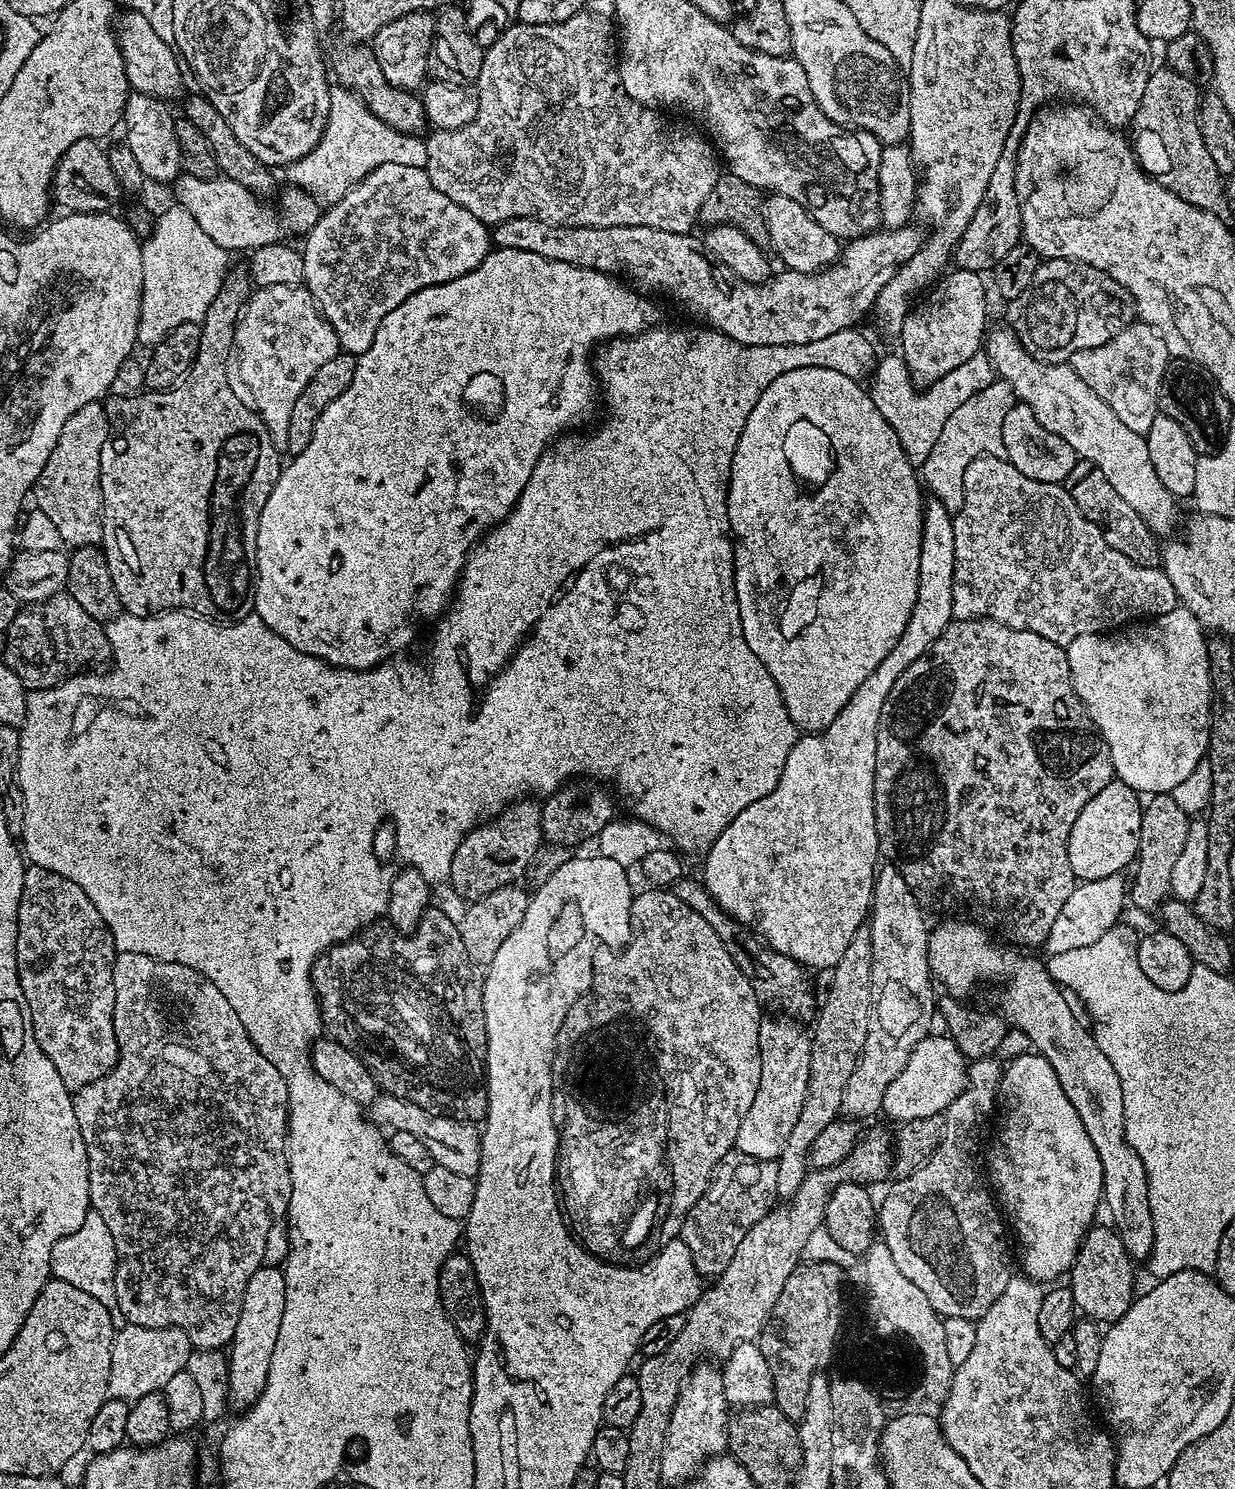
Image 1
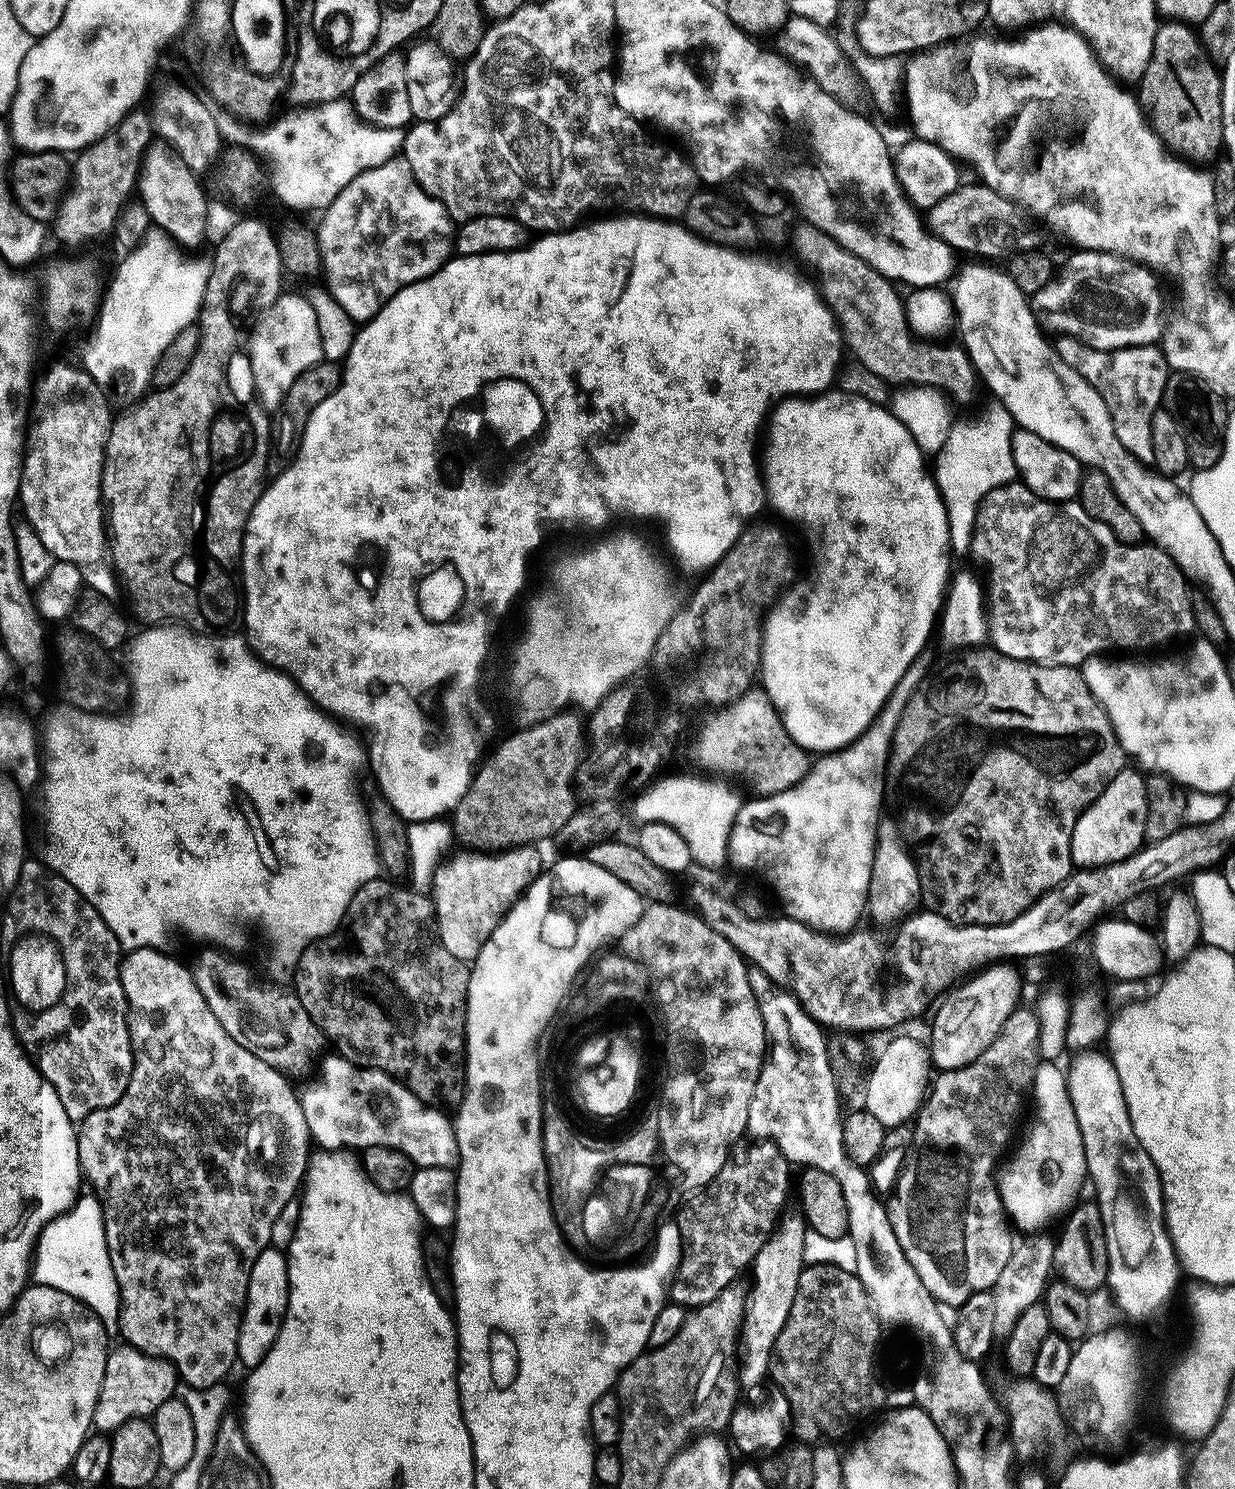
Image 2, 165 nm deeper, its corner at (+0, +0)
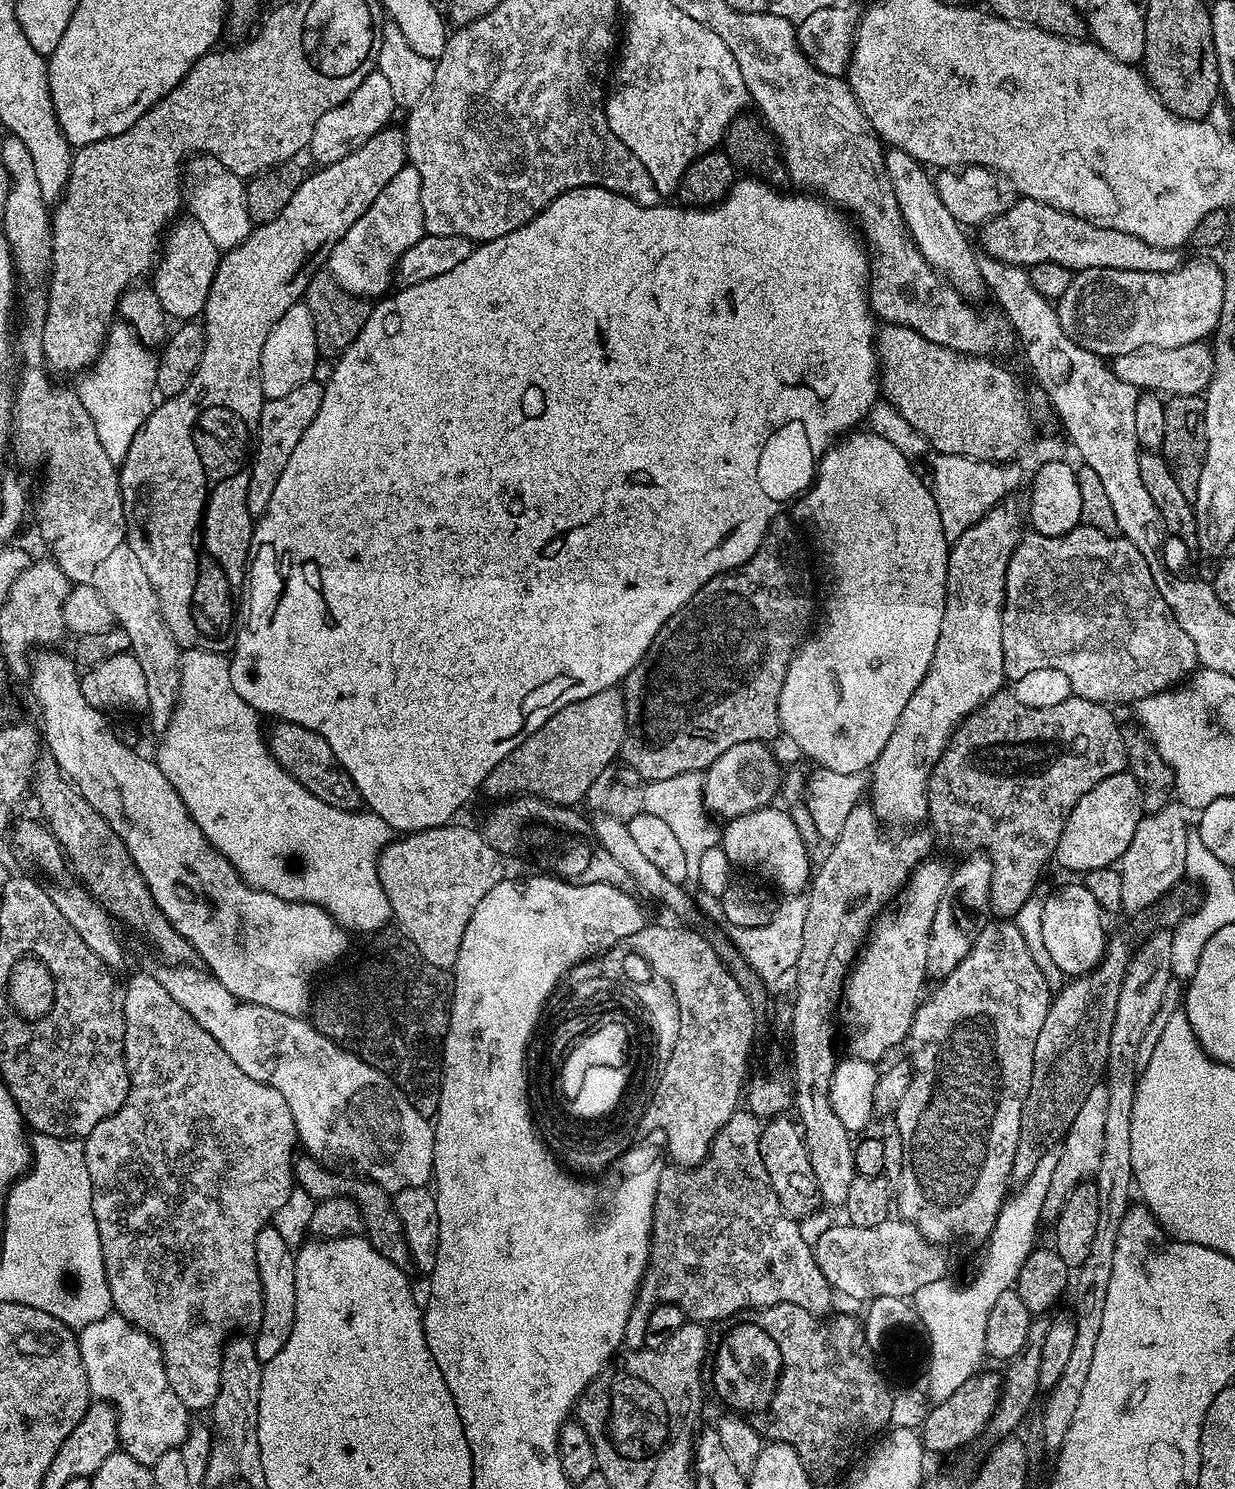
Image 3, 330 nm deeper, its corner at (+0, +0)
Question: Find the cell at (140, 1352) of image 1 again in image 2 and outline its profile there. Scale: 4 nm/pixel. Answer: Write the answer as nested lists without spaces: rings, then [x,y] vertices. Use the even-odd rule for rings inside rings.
[[[113,1347],[106,1358],[106,1370],[92,1415],[92,1428],[100,1434],[112,1434],[130,1419],[151,1417],[177,1391],[176,1368],[169,1360],[147,1356],[137,1348],[119,1347]]]

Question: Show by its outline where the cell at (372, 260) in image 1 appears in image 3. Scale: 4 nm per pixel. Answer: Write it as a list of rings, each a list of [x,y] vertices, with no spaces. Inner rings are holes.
[[[406,166],[402,170],[398,170],[394,174],[394,178],[390,178],[386,182],[386,186],[380,188],[378,198],[374,198],[370,210],[366,210],[346,230],[346,234],[341,236],[330,254],[330,258],[327,260],[326,268],[347,292],[365,298],[373,298],[372,296],[380,298],[393,287],[391,284],[394,284],[396,263],[402,258],[402,254],[406,254],[410,250],[410,246],[414,246],[414,242],[418,242],[426,235],[424,231],[422,202],[420,201],[421,194],[422,178],[418,174],[418,170],[411,166]]]

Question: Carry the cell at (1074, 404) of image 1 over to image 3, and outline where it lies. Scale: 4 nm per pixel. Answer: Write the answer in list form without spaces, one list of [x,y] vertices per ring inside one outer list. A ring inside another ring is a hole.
[[[897,148],[889,149],[884,156],[884,165],[887,168],[887,176],[890,178],[892,187],[894,187],[895,198],[898,200],[899,209],[902,210],[903,220],[907,224],[908,232],[912,240],[919,248],[927,262],[942,277],[945,283],[956,289],[961,296],[968,300],[976,300],[981,293],[985,293],[984,279],[981,277],[977,268],[977,257],[974,254],[965,234],[962,232],[963,227],[960,222],[950,214],[946,209],[945,203],[942,202],[941,196],[938,195],[935,181],[929,172],[919,160],[916,160],[908,152],[900,151]]]

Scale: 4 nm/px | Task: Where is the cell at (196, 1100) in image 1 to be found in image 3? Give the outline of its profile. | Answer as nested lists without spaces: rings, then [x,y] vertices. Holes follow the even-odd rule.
[[[155,975],[136,976],[128,984],[128,989],[124,992],[124,1005],[122,1002],[122,1011],[124,1013],[124,1061],[128,1067],[128,1093],[126,1094],[126,1102],[122,1102],[122,1106],[112,1116],[108,1116],[102,1122],[98,1122],[98,1126],[94,1126],[94,1130],[90,1130],[90,1134],[83,1137],[84,1157],[86,1158],[86,1170],[90,1170],[90,1182],[92,1183],[92,1209],[94,1210],[94,1218],[98,1222],[98,1234],[102,1242],[102,1254],[104,1255],[104,1273],[108,1275],[108,1289],[112,1295],[112,1307],[119,1315],[125,1316],[128,1321],[147,1332],[156,1344],[162,1350],[164,1355],[164,1364],[168,1368],[168,1377],[170,1378],[170,1386],[174,1386],[174,1394],[178,1394],[178,1398],[182,1398],[182,1402],[188,1408],[189,1413],[196,1414],[203,1410],[211,1409],[212,1404],[218,1398],[218,1390],[222,1382],[222,1354],[224,1346],[230,1339],[228,1331],[231,1328],[240,1327],[240,1330],[248,1330],[244,1328],[259,1329],[262,1322],[262,1312],[264,1310],[264,1294],[260,1285],[260,1275],[258,1274],[258,1266],[256,1265],[256,1239],[263,1228],[269,1227],[270,1221],[275,1217],[276,1211],[280,1209],[286,1202],[286,1198],[292,1192],[294,1187],[294,1155],[292,1151],[298,1148],[298,1137],[296,1135],[296,1123],[294,1122],[294,1114],[290,1114],[290,1106],[286,1106],[286,1098],[282,1098],[282,1094],[278,1094],[278,1090],[274,1090],[270,1086],[266,1086],[262,1082],[258,1082],[254,1078],[250,1078],[250,1074],[242,1074],[242,1070],[238,1070],[238,1066],[234,1066],[234,1062],[230,1062],[230,1054],[226,1054],[226,1050],[222,1050],[222,1046],[218,1046],[218,1042],[214,1042],[214,1038],[210,1038],[210,1034],[206,1034],[206,1030],[202,1028],[166,992],[163,986],[156,981]]]

